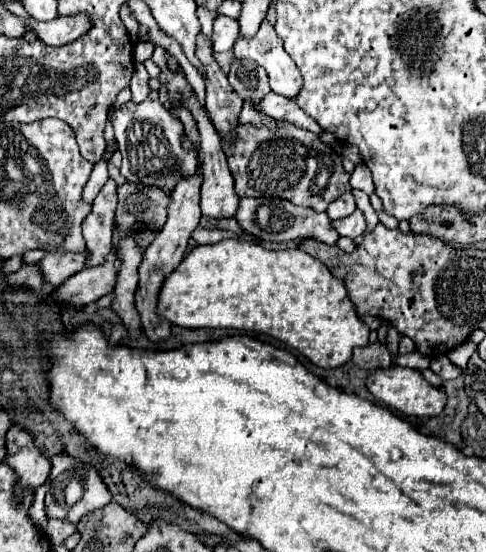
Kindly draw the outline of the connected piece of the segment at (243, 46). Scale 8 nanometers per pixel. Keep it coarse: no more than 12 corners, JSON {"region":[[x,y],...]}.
{"region":[[265,19],[255,37],[233,45],[239,59],[257,61],[271,89],[295,99],[301,75]]}

